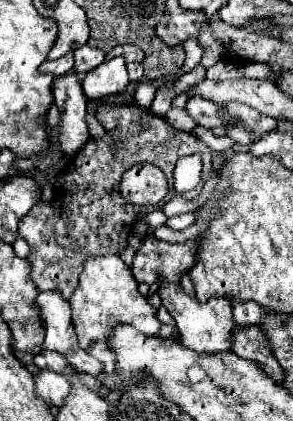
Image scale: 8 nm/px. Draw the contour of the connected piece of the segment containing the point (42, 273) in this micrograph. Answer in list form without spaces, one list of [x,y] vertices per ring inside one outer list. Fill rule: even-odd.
[[[103,103],[97,107],[95,117],[105,129],[101,139],[89,139],[79,153],[57,173],[53,183],[53,197],[49,203],[37,203],[29,215],[19,221],[19,235],[29,243],[29,263],[31,263],[31,277],[39,291],[57,291],[65,301],[69,301],[71,293],[79,285],[79,275],[83,271],[83,263],[95,255],[111,255],[121,253],[127,249],[127,235],[133,229],[133,221],[155,209],[163,209],[163,205],[175,195],[173,189],[173,169],[179,157],[199,153],[203,159],[201,183],[195,187],[189,199],[197,197],[203,189],[203,183],[209,177],[213,167],[213,151],[197,139],[193,133],[175,129],[167,119],[149,113],[139,105],[113,105]],[[135,163],[151,163],[157,165],[167,181],[169,193],[163,203],[155,207],[133,207],[133,209],[119,209],[125,205],[125,199],[119,195],[119,183],[125,169],[131,169]]]

